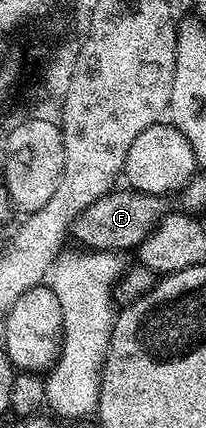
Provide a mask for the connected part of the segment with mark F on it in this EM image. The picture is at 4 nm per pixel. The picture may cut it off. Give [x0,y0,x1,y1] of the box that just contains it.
[70,189,160,254]

